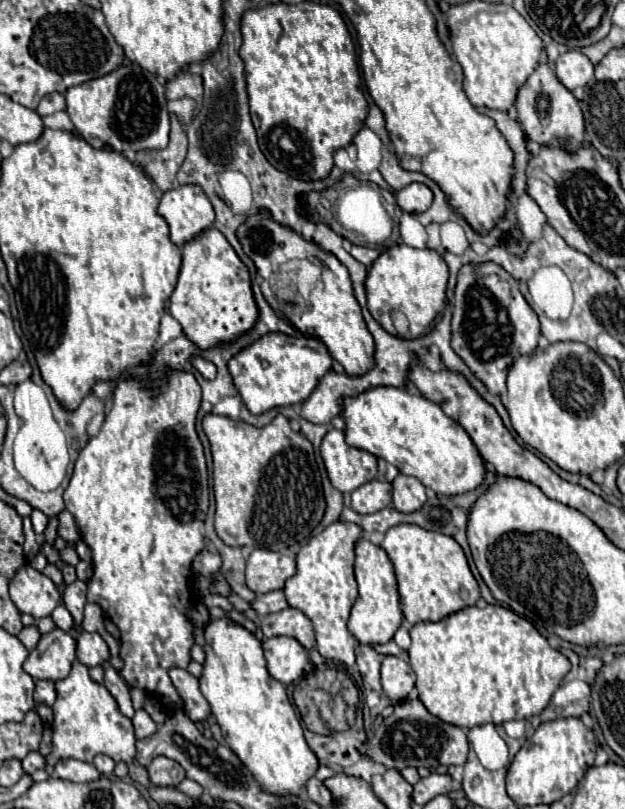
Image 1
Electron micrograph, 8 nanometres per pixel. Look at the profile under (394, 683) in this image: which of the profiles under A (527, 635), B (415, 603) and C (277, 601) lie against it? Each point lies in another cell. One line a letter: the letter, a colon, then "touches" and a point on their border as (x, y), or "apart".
A: touches (412, 671)
B: apart
C: apart

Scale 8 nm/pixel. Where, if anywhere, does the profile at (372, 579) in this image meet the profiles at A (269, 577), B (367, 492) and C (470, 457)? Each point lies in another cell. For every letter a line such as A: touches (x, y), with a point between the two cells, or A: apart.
A: apart
B: apart
C: apart

